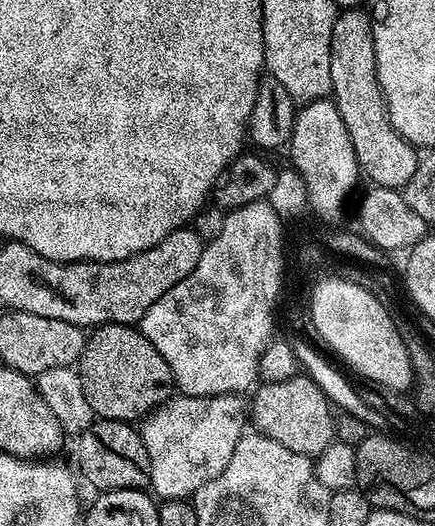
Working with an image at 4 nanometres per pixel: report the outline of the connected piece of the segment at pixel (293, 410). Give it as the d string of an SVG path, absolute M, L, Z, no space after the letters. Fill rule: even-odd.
M299 375L284 379L284 383L262 383L253 393L254 402L252 399L248 405L248 417L252 425L254 423L253 428L276 439L276 443L284 443L288 451L313 458L336 440L335 410L322 388L310 377Z

